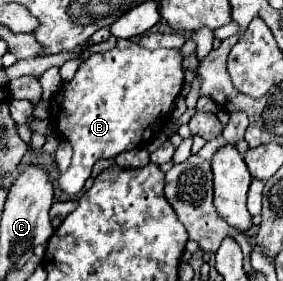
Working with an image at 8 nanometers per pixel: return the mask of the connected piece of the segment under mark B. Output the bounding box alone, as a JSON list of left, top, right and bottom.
[51,40,183,196]

